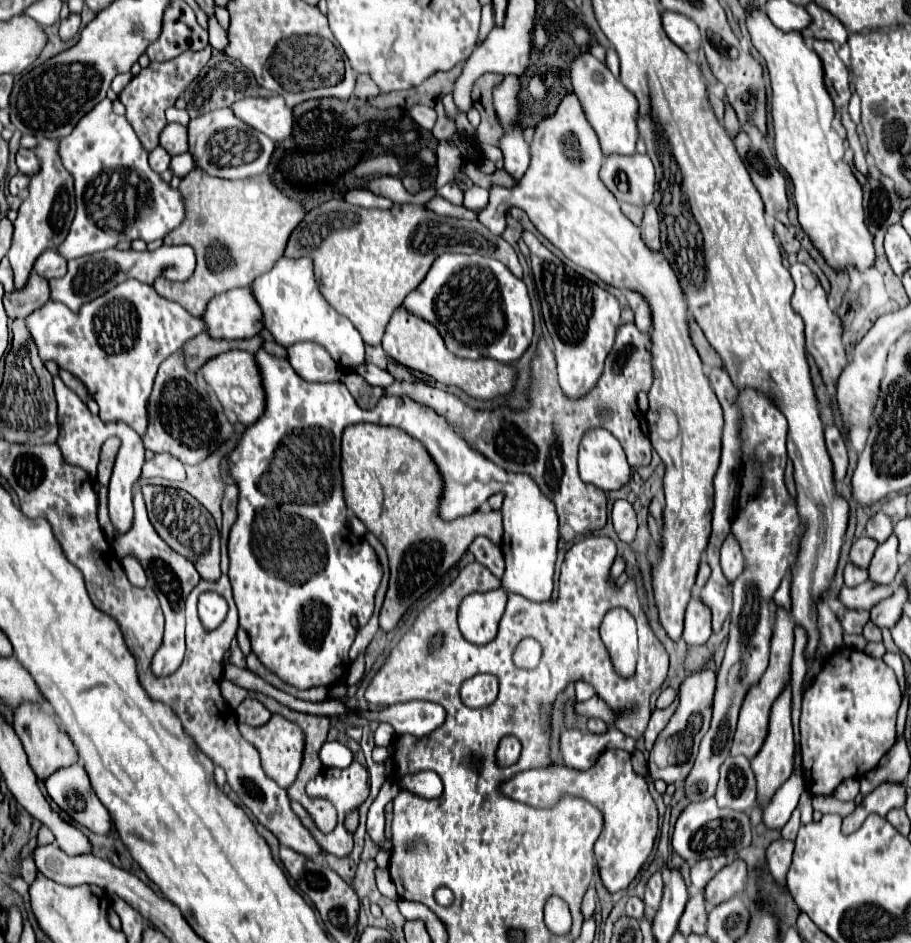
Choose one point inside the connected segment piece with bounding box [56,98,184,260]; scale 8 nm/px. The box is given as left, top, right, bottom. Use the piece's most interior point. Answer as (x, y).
(120, 198)

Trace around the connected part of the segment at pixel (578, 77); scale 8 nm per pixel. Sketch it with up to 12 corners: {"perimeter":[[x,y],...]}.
{"perimeter":[[588,50],[570,82],[604,154],[634,154],[636,96]]}

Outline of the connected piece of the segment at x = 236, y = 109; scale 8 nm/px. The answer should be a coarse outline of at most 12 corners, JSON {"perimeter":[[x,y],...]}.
{"perimeter":[[282,96],[242,98],[230,110],[274,142],[292,134]]}

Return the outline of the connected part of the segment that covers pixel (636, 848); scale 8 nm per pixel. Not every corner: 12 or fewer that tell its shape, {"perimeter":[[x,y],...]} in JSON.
{"perimeter":[[608,748],[586,772],[552,762],[502,786],[534,808],[564,794],[604,814],[600,882],[628,888],[658,834],[632,756]]}

